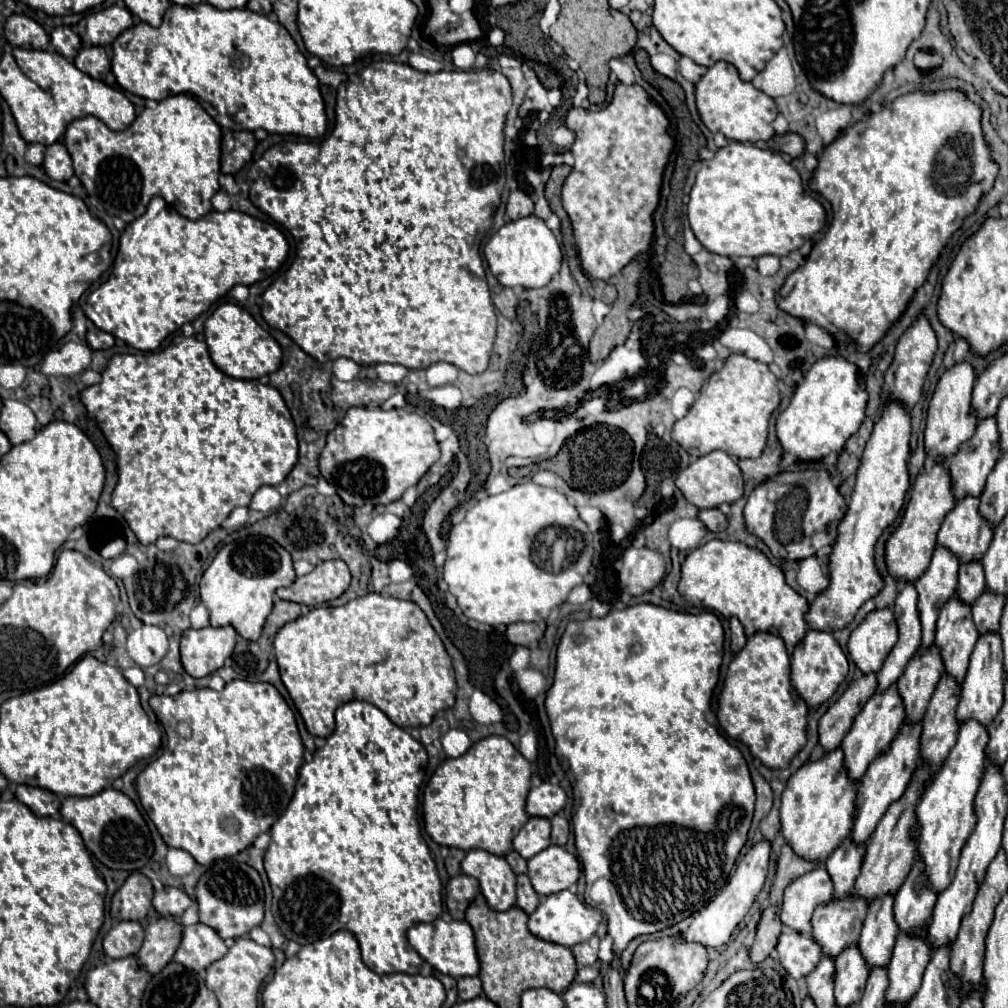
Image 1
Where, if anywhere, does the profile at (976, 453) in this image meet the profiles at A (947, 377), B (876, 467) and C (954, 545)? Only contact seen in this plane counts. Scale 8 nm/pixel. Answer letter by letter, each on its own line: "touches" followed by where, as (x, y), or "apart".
A: touches (963, 441)
B: apart
C: touches (967, 495)

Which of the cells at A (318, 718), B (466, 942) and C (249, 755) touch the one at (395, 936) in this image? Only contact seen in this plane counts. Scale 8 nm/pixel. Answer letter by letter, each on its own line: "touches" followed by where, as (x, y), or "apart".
A: touches (371, 704)
B: touches (407, 937)
C: touches (291, 797)

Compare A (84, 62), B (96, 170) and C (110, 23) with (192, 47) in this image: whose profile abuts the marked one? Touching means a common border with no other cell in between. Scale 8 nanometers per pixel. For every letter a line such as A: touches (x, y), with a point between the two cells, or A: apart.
A: touches (110, 60)
B: touches (199, 102)
C: touches (122, 32)

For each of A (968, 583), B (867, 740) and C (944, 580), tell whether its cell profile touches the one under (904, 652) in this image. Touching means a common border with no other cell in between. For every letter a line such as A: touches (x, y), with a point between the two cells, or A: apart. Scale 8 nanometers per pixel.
A: apart
B: touches (887, 687)
C: touches (919, 613)

